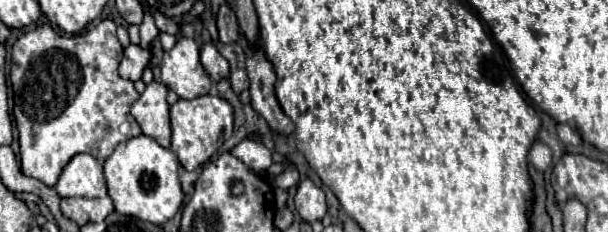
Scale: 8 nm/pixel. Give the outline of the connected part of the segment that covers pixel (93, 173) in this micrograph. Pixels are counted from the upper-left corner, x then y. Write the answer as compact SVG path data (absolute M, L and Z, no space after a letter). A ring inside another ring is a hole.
M76 154L62 170L58 184L54 188L62 198L68 196L104 198L106 178L104 178L102 164L90 154Z

